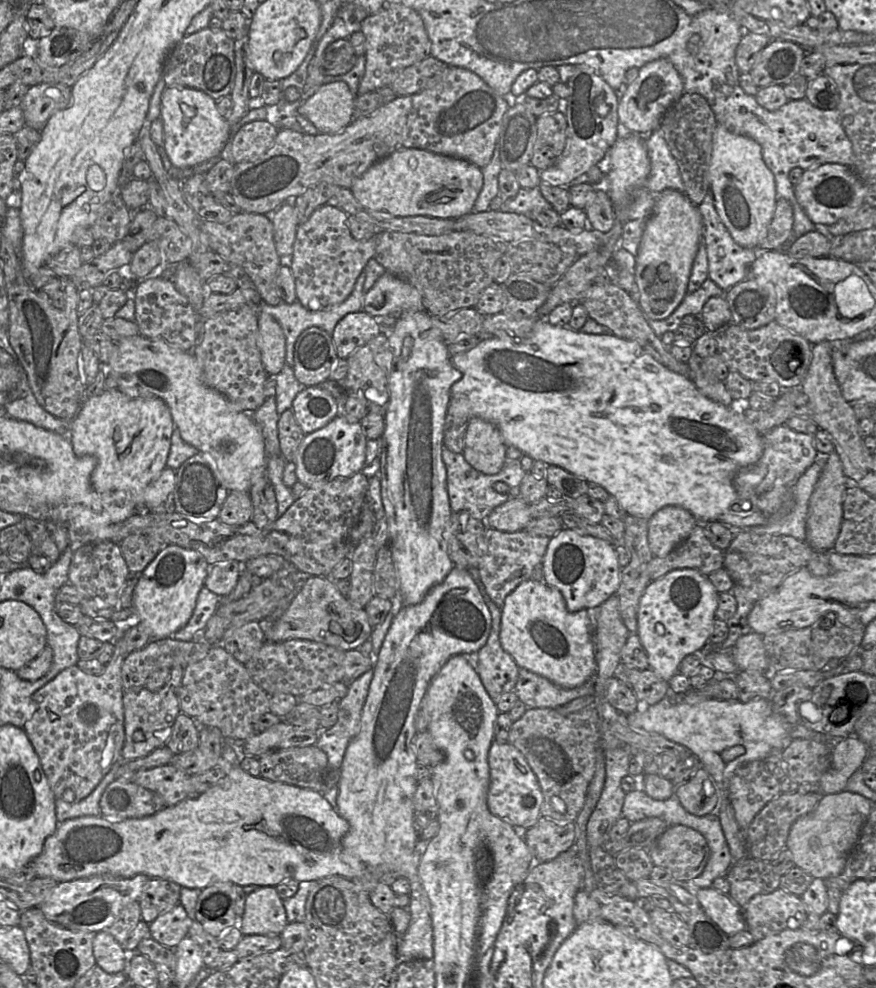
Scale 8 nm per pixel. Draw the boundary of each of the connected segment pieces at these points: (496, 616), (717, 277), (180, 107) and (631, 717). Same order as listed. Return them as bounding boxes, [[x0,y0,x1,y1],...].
[[464,581,519,704],[698,193,756,291],[161,87,232,169],[626,692,793,862]]

